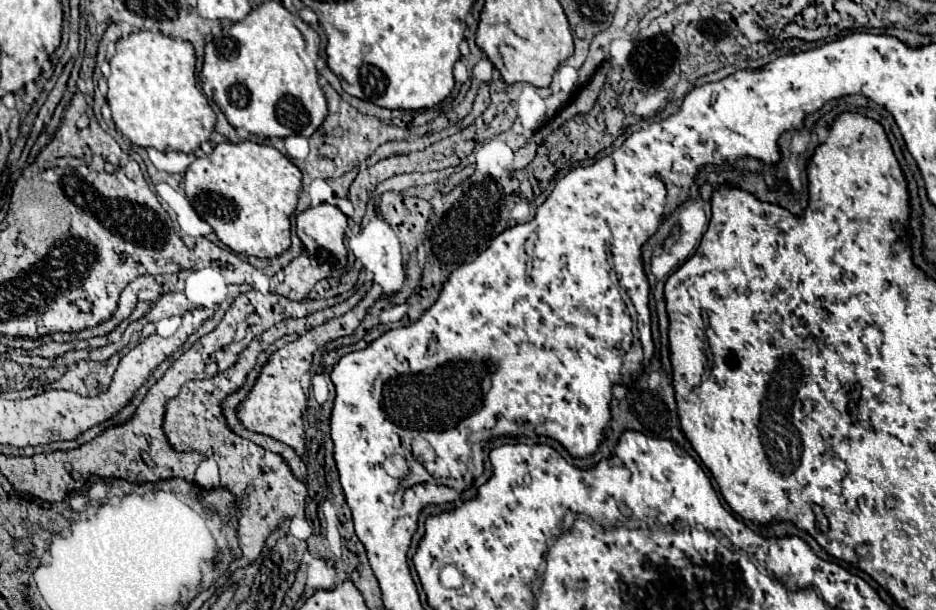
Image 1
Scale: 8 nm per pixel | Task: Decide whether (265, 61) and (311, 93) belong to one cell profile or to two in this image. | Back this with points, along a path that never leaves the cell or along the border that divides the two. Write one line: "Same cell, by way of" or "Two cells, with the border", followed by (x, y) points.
Same cell, by way of (288, 69)

